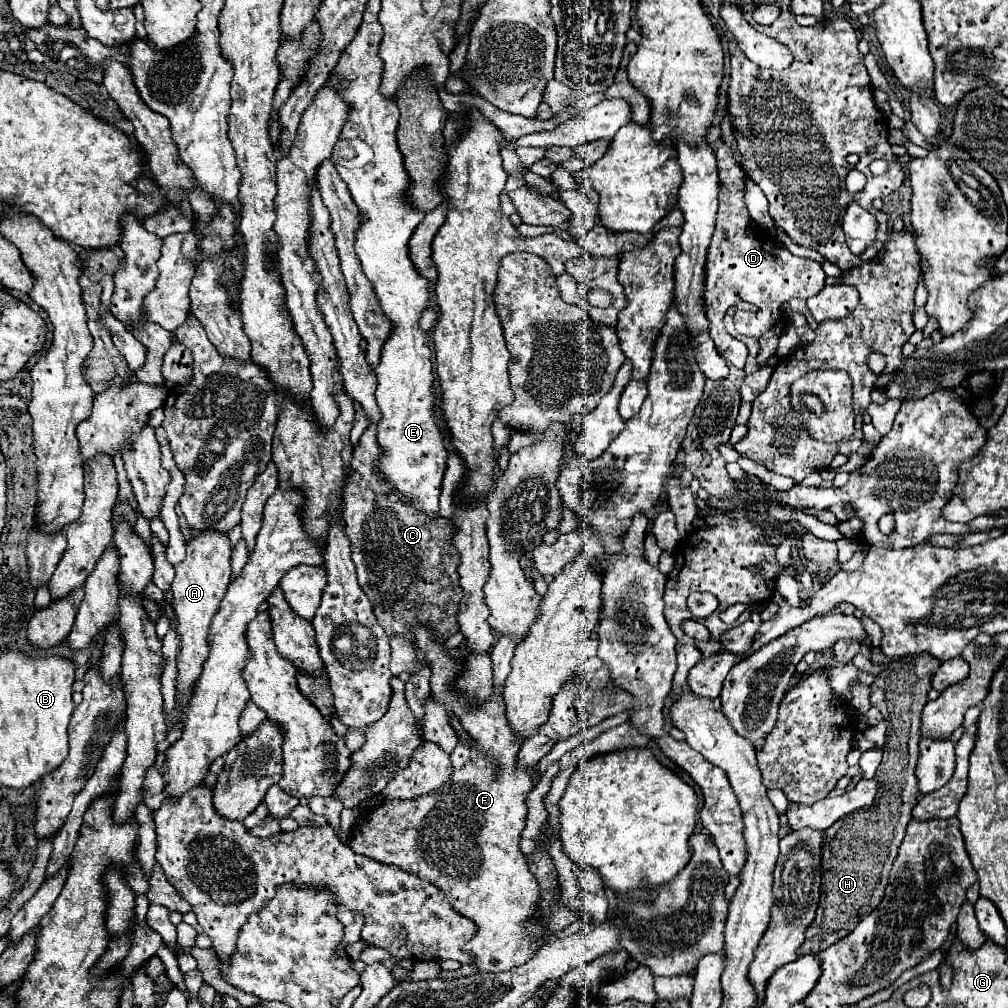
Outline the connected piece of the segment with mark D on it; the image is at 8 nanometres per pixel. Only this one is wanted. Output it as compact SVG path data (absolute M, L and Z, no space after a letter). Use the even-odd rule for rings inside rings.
M724 141L710 143L710 149L716 157L718 177L720 177L720 193L718 193L718 215L716 215L716 231L708 249L708 263L706 263L706 303L708 303L708 319L712 323L710 335L714 339L716 351L726 359L726 363L734 365L736 369L744 369L748 349L733 338L724 327L726 311L736 305L738 301L754 303L758 309L768 311L772 317L780 313L782 303L790 299L810 299L824 287L824 271L818 261L802 259L792 255L790 251L777 247L775 241L766 233L750 233L754 223L744 207L744 173L734 159L734 151Z

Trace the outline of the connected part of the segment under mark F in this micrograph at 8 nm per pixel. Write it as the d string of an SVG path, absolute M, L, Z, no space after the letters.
M418 627L414 631L418 647L424 651L426 659L430 661L432 669L432 697L436 697L442 705L452 705L456 709L456 715L460 717L462 727L472 737L472 745L458 743L454 753L450 755L454 773L450 781L440 787L438 793L432 795L420 795L412 801L398 801L390 799L384 801L380 807L366 813L352 831L350 847L374 861L394 865L402 871L414 873L420 879L436 885L448 903L464 917L474 921L476 935L464 945L464 953L472 955L472 965L478 973L496 973L496 971L508 971L512 967L518 967L534 957L534 953L542 947L542 943L532 941L528 933L524 931L524 921L530 919L540 903L540 889L536 877L528 869L526 855L518 849L520 831L526 825L526 797L534 789L532 775L536 769L518 769L516 755L518 755L518 741L514 737L514 731L510 729L506 721L506 707L502 697L492 693L492 699L484 705L466 705L466 699L452 691L450 679L458 675L460 661L446 655L442 651L442 643L436 643L434 637L428 633L426 627Z

